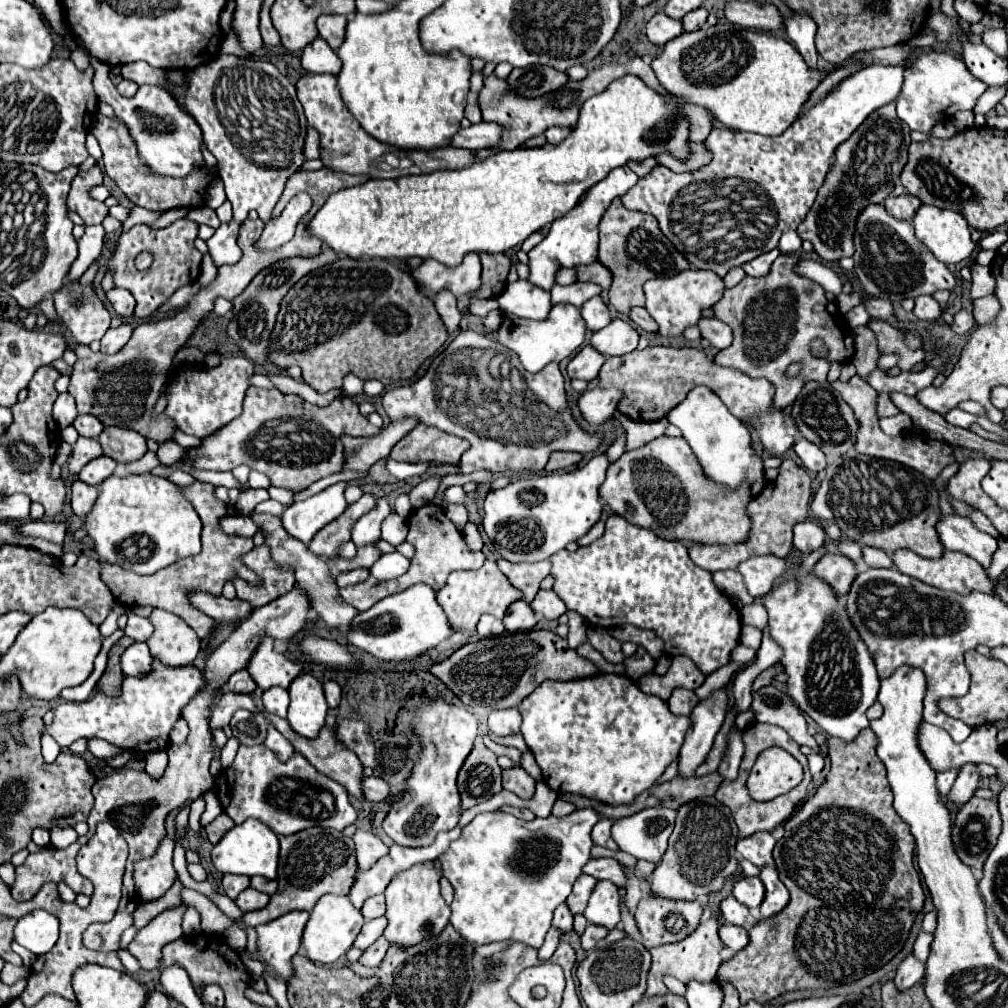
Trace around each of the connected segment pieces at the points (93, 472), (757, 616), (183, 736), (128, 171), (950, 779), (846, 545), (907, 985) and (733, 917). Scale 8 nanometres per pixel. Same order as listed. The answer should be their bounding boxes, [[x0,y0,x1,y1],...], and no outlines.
[[78,456,116,486],[740,604,768,628],[172,718,190,746],[90,114,214,210],[936,770,958,798],[838,540,862,562],[894,954,924,992],[720,896,756,928]]

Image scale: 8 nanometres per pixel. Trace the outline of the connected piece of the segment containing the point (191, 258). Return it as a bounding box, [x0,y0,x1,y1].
[108,218,202,318]

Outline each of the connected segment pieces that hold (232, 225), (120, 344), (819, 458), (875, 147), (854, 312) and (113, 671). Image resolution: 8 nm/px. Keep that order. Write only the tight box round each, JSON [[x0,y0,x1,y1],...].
[[208,220,242,266],[100,324,132,354],[794,438,826,472],[796,102,910,262],[846,304,870,328],[96,636,134,696]]

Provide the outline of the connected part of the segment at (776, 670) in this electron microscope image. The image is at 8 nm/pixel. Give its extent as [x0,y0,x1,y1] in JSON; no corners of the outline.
[752,662,784,690]

